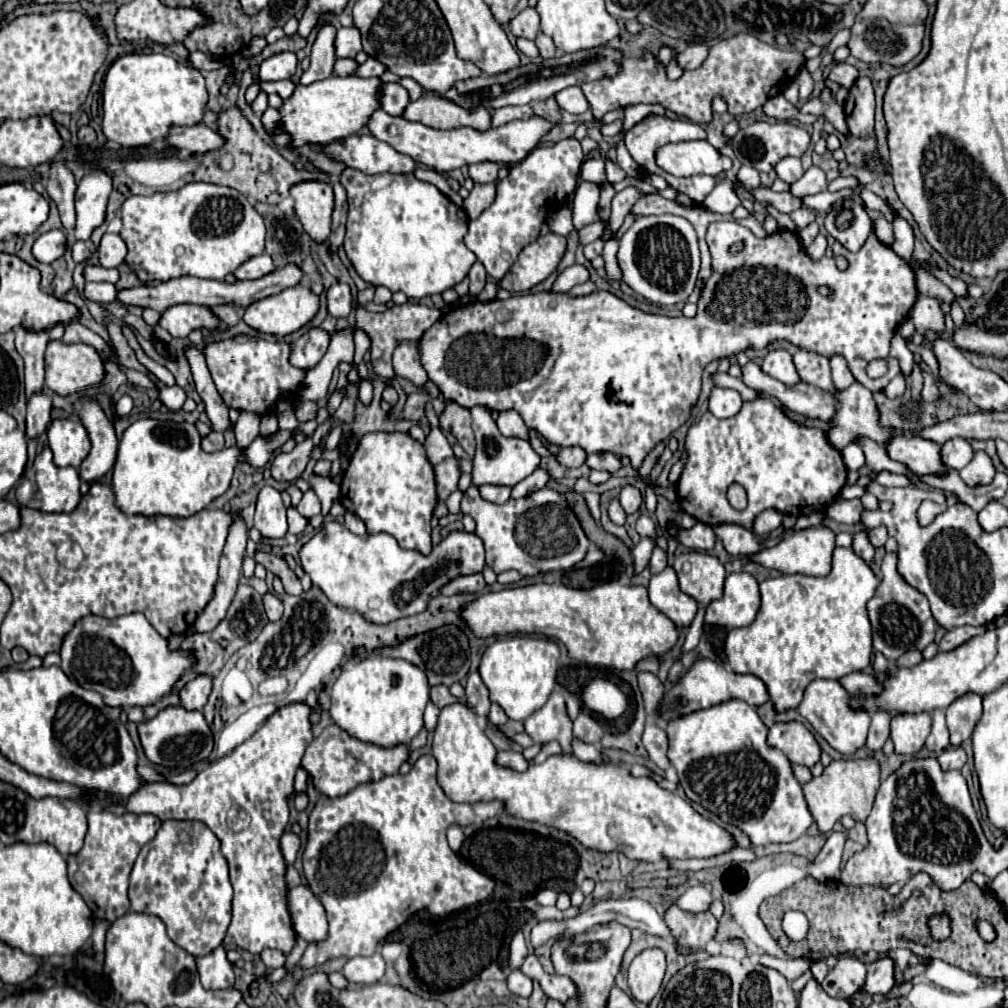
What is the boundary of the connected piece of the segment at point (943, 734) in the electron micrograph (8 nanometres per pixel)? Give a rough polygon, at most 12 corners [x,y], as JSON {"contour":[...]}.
{"contour":[[935,709],[925,747],[939,755],[949,747],[945,711]]}

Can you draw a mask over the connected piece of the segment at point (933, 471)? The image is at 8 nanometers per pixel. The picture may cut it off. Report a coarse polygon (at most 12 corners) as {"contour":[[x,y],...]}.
{"contour":[[893,435],[891,459],[915,475],[945,475],[941,445]]}

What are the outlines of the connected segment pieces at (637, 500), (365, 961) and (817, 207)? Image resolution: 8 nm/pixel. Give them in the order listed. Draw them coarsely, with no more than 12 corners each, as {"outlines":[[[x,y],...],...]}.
{"outlines":[[[625,485],[619,503],[625,513],[635,513],[643,503],[637,487]],[[381,953],[353,957],[341,973],[351,983],[371,985],[383,977]],[[852,189],[807,195],[803,205],[827,211],[835,201],[854,197]]]}

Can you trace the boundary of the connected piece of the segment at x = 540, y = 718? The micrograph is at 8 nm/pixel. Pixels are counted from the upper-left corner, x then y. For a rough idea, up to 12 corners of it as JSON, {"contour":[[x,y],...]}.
{"contour":[[565,697],[549,701],[525,719],[525,733],[535,743],[557,739],[571,753],[573,721]]}

